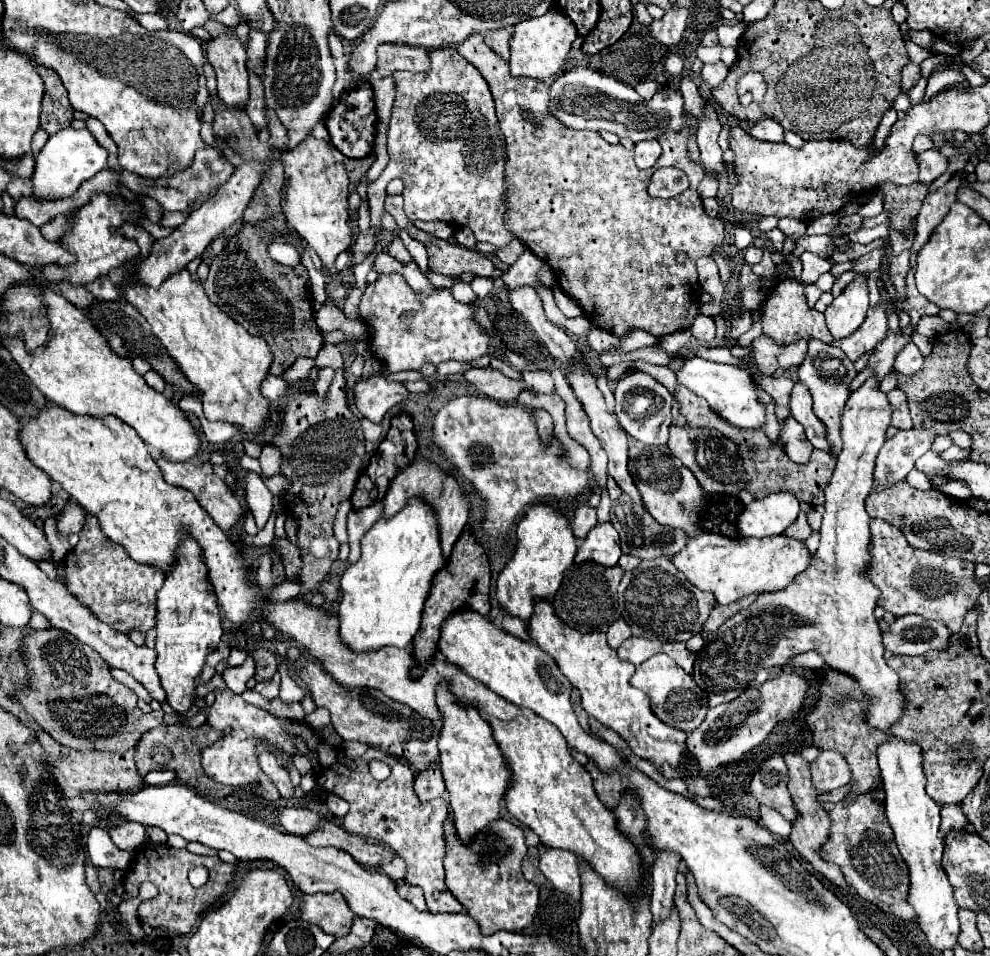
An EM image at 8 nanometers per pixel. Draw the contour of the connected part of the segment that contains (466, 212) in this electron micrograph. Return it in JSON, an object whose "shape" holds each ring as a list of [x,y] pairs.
{"shape":[[[453,48],[431,50],[429,72],[395,72],[393,78],[397,82],[397,98],[393,104],[391,124],[387,132],[389,164],[381,172],[381,176],[373,184],[369,184],[367,196],[371,206],[377,206],[375,202],[381,200],[381,184],[389,184],[393,178],[401,178],[405,184],[405,214],[411,222],[441,220],[447,224],[459,224],[471,228],[479,242],[489,242],[497,248],[507,246],[515,236],[505,230],[505,206],[501,202],[505,172],[505,136],[501,134],[495,116],[495,104],[485,78]]]}

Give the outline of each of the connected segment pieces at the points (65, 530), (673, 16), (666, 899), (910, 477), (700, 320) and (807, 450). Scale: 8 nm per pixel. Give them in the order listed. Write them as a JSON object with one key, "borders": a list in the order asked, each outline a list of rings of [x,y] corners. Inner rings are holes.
{"borders":[[[[69,502],[65,506],[65,510],[61,512],[61,516],[57,518],[59,532],[63,536],[69,536],[73,532],[81,532],[83,524],[85,524],[85,516],[87,516],[87,512],[77,502]]],[[[673,6],[671,10],[665,12],[665,16],[661,20],[653,20],[651,22],[651,34],[661,44],[677,46],[681,36],[683,36],[683,30],[687,26],[687,16],[689,16],[689,12],[685,8]]],[[[661,852],[653,864],[653,894],[651,894],[651,912],[655,922],[667,918],[667,912],[673,906],[675,894],[675,876],[679,872],[679,854]]],[[[913,468],[913,470],[907,474],[907,482],[909,482],[913,488],[919,488],[919,490],[929,490],[929,488],[931,488],[931,482],[927,480],[927,476],[923,476],[923,472],[919,472],[917,468]]],[[[699,314],[691,326],[691,332],[697,340],[703,340],[703,342],[709,342],[715,338],[715,322],[713,318],[707,318],[703,314]]],[[[789,418],[785,422],[785,426],[781,428],[781,438],[785,442],[785,448],[787,448],[787,456],[797,462],[797,464],[807,464],[809,462],[809,456],[813,452],[813,446],[809,444],[809,440],[805,438],[805,432],[803,432],[803,426],[795,420],[795,418]]]]}

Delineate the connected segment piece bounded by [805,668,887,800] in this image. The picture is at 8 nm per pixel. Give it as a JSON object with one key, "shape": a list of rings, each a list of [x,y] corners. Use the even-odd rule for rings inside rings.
{"shape":[[[827,668],[817,670],[815,678],[821,682],[821,696],[813,702],[811,712],[805,716],[807,728],[813,734],[813,746],[819,750],[839,752],[851,770],[851,790],[847,800],[857,798],[859,794],[873,792],[879,788],[879,766],[877,766],[877,748],[885,742],[887,734],[871,728],[865,722],[865,710],[869,708],[869,696],[859,688],[857,680],[845,672]]]}

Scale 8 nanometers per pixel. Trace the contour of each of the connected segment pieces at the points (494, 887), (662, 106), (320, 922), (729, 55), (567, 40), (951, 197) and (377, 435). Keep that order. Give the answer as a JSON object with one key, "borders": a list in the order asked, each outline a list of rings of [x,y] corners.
{"borders":[[[[447,818],[447,888],[451,894],[465,906],[467,914],[475,918],[485,934],[493,934],[499,930],[519,932],[533,924],[537,908],[539,908],[539,888],[531,882],[525,882],[521,874],[521,860],[527,852],[523,830],[503,818],[495,820],[491,828],[479,832],[471,846],[465,846],[453,822]]],[[[571,68],[551,84],[551,114],[567,128],[575,130],[607,130],[619,138],[629,136],[633,142],[659,138],[665,132],[681,132],[685,128],[683,96],[679,90],[663,86],[651,100],[643,100],[631,86],[611,76],[603,76],[593,68]]],[[[313,894],[301,896],[301,920],[319,926],[323,932],[335,938],[349,934],[353,912],[349,910],[343,894]]],[[[723,48],[723,54],[721,54],[721,60],[723,64],[729,68],[729,70],[735,70],[737,64],[739,64],[739,56],[737,56],[737,48]]],[[[555,4],[543,16],[515,24],[513,36],[509,40],[511,74],[513,76],[529,76],[535,80],[549,80],[551,76],[555,76],[559,72],[561,64],[565,62],[565,58],[571,50],[571,42],[575,38],[577,38],[575,24],[559,8],[555,8]]],[[[951,176],[951,180],[945,186],[937,188],[925,196],[923,206],[917,214],[917,232],[913,238],[915,252],[919,252],[923,248],[923,244],[929,240],[935,224],[939,224],[945,218],[945,214],[949,212],[949,206],[955,202],[959,186],[961,186],[961,178]]],[[[361,420],[361,426],[363,426],[365,440],[369,440],[369,442],[381,440],[381,426],[379,424],[371,424],[371,420]]]]}

